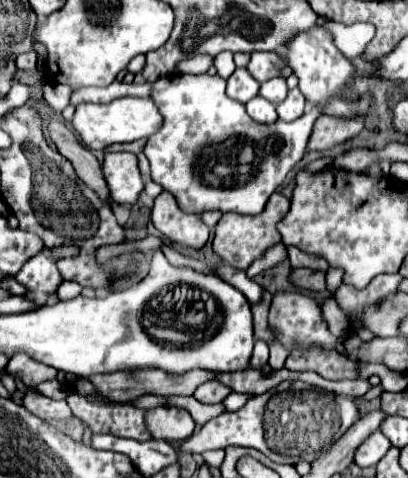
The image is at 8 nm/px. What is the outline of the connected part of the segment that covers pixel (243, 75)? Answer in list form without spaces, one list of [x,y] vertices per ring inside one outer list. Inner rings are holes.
[[[237,67],[227,79],[227,95],[241,103],[251,101],[259,93],[259,83],[251,77],[247,67]]]

